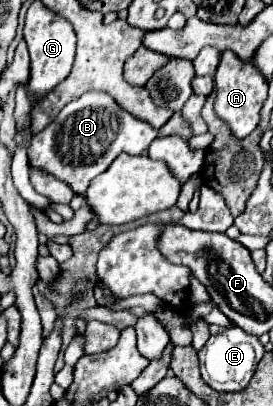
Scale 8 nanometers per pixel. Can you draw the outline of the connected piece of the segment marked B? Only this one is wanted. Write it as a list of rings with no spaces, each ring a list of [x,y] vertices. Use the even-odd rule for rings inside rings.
[[[92,90],[66,104],[52,124],[32,136],[28,146],[28,162],[30,168],[52,174],[54,178],[66,182],[74,194],[84,198],[90,182],[102,174],[118,154],[126,152],[138,156],[156,136],[158,132],[148,122],[142,122],[122,110],[110,94]]]

